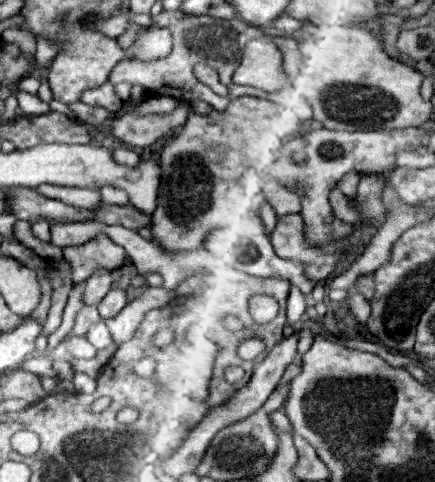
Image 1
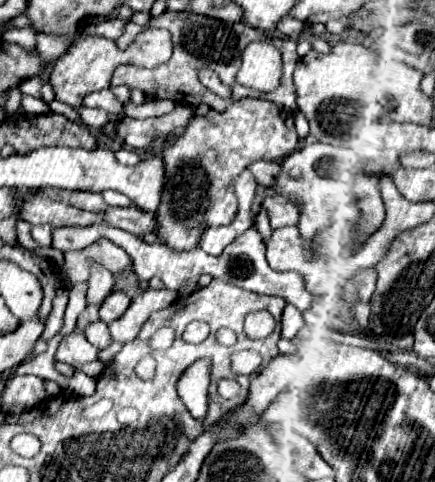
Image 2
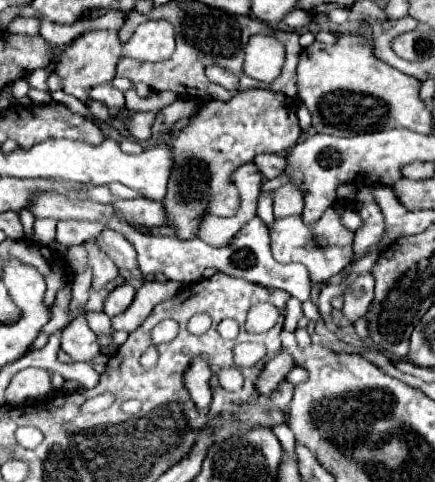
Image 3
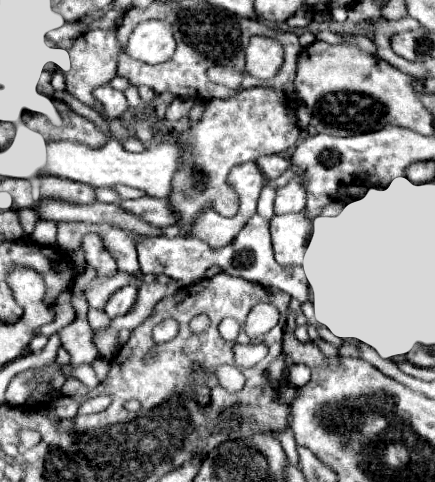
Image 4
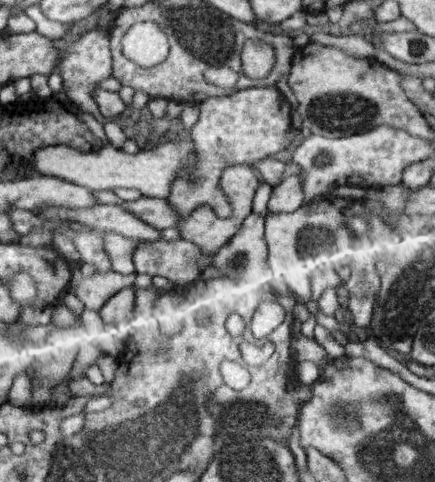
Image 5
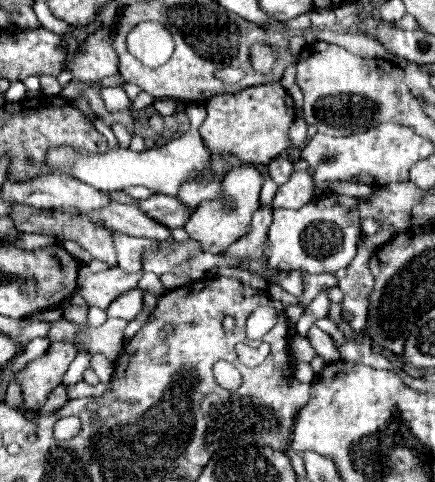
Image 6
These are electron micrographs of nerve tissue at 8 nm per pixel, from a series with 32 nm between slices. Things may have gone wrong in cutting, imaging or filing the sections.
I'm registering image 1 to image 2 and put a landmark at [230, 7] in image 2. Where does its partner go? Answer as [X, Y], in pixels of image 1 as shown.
[230, 5]

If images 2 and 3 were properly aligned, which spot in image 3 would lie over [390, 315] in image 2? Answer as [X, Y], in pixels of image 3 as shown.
[387, 323]

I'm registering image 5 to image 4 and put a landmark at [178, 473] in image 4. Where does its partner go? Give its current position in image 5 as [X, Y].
[184, 471]

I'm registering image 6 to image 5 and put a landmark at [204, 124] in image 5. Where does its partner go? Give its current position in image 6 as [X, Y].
[210, 122]

